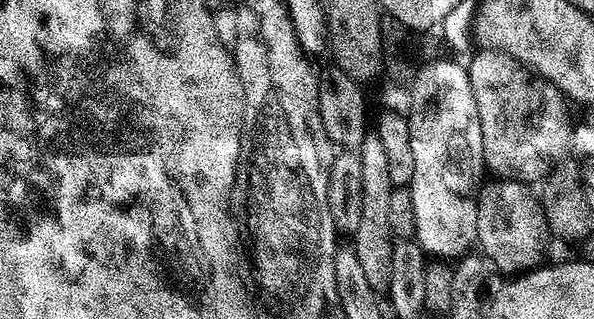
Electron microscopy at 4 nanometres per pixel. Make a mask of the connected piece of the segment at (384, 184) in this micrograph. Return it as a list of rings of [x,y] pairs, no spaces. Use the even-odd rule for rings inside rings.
[[[374,132],[368,133],[357,153],[361,160],[361,224],[357,224],[357,232],[353,235],[353,249],[369,284],[376,292],[383,292],[389,284],[389,260],[393,260],[396,243],[389,228],[389,196],[397,188],[389,180],[389,160]]]

